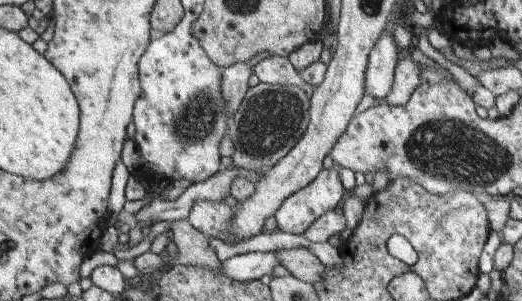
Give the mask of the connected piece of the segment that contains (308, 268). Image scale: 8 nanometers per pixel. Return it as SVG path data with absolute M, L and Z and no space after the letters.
M303 246L291 250L278 250L277 258L279 264L285 266L293 276L312 285L321 283L327 272L325 264Z

